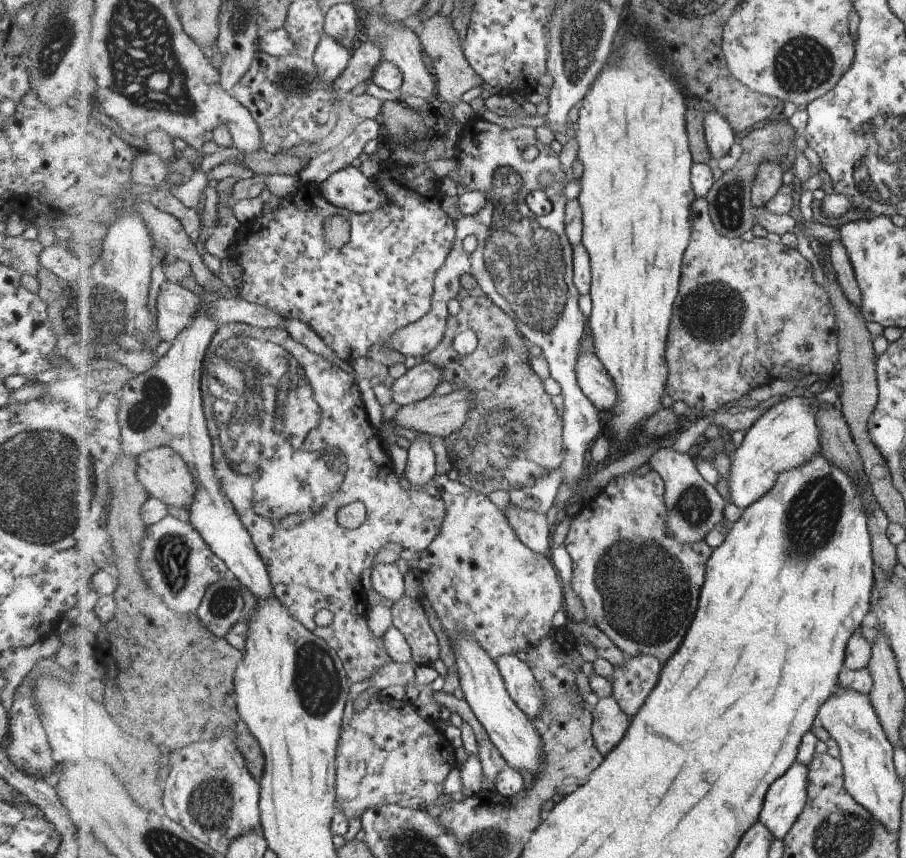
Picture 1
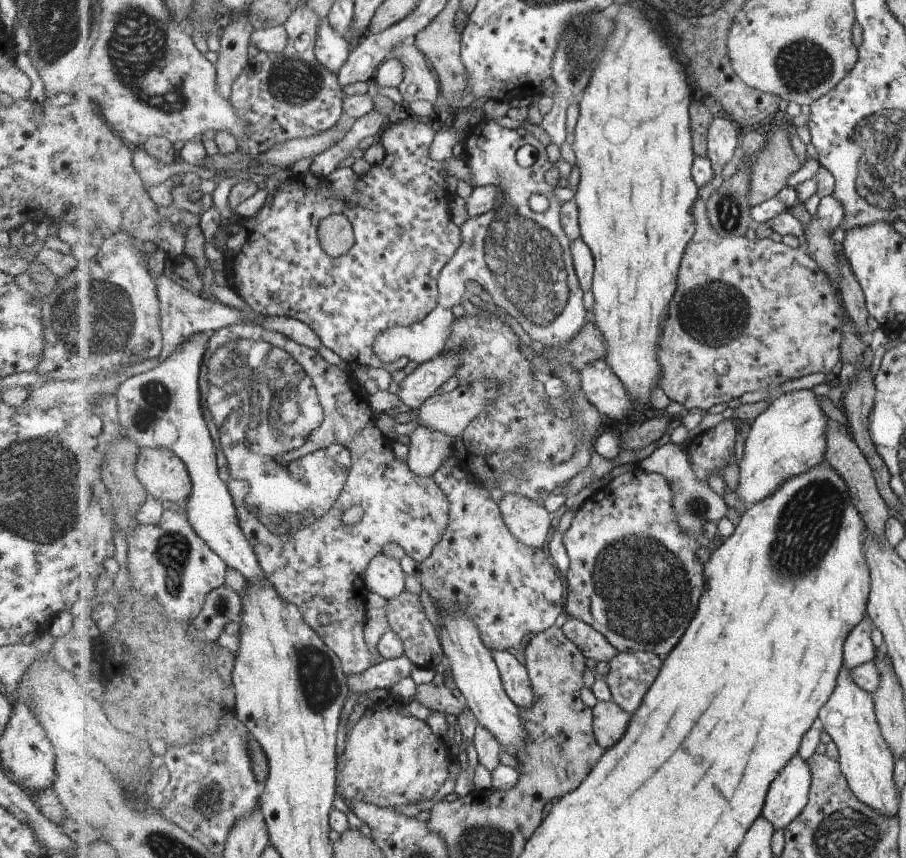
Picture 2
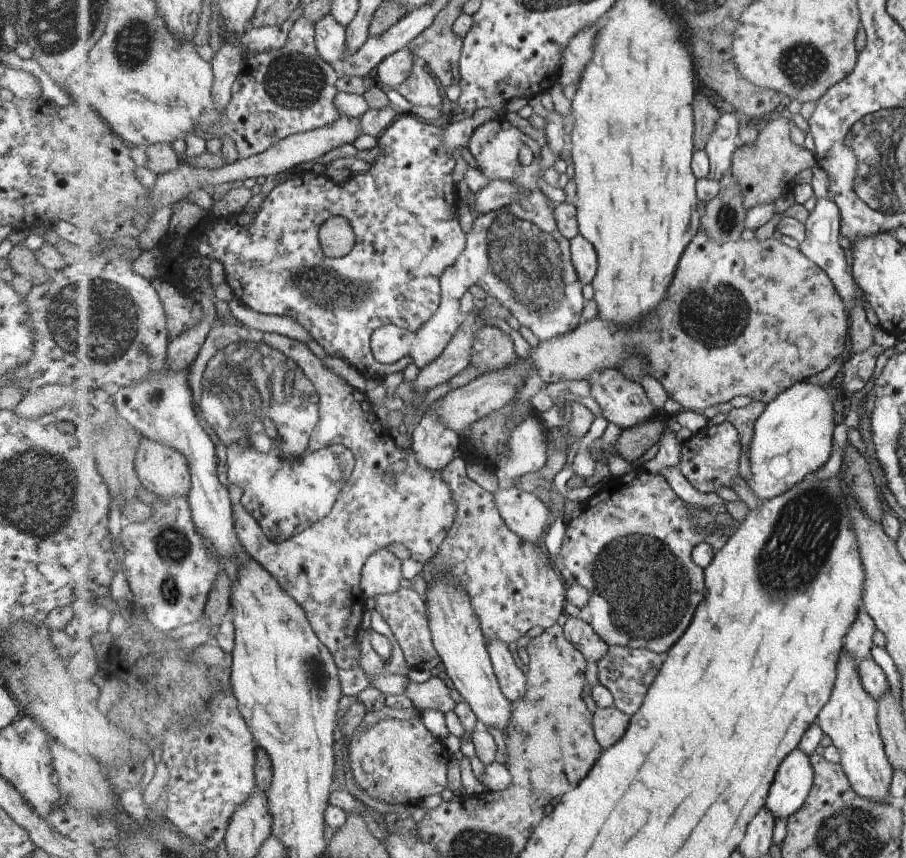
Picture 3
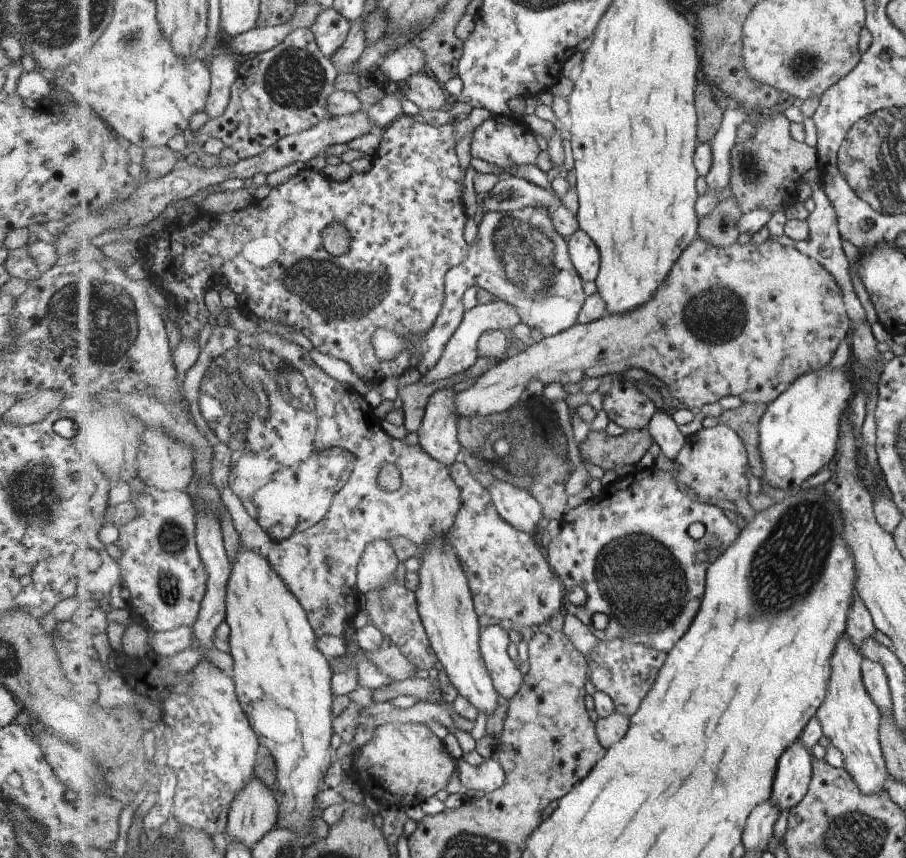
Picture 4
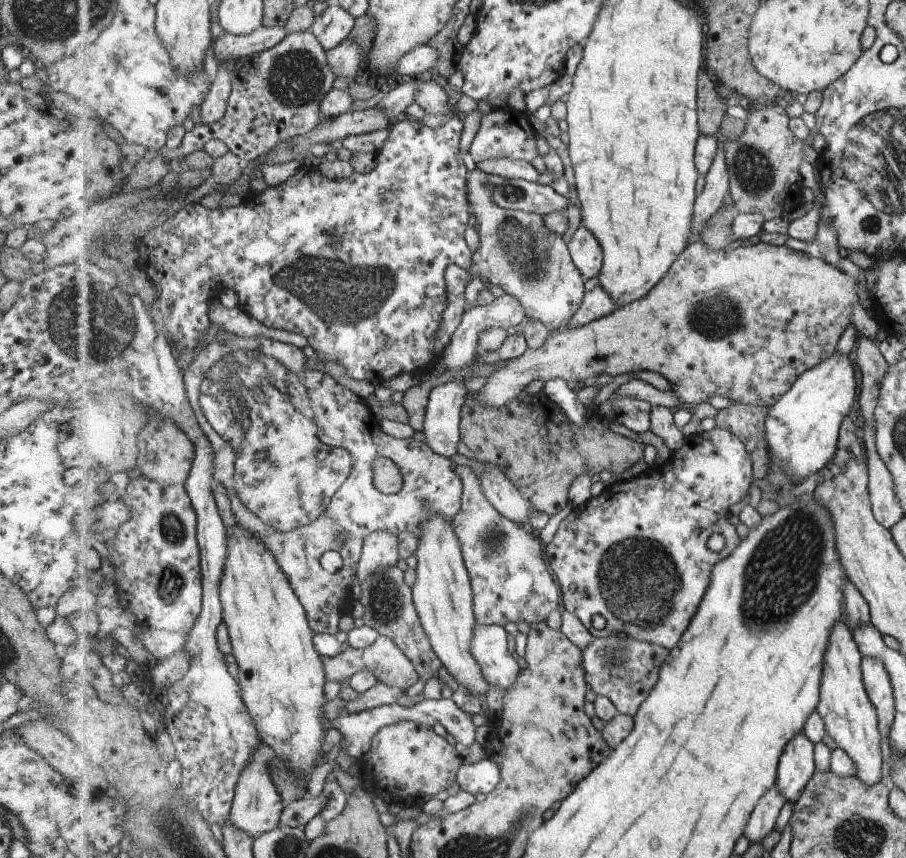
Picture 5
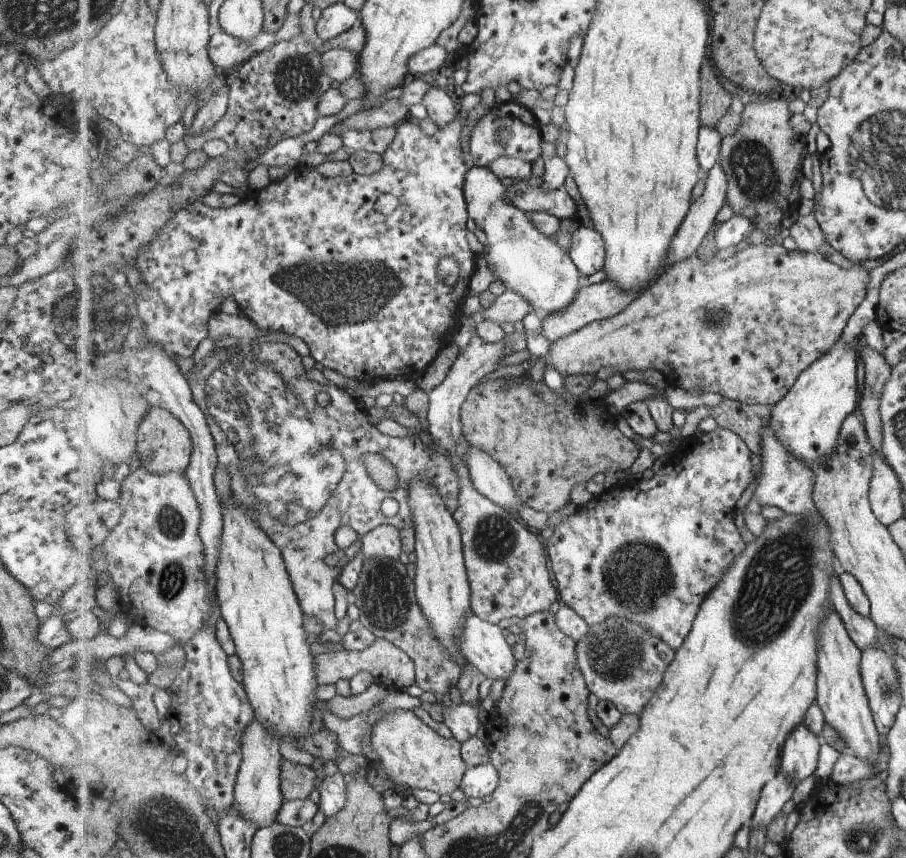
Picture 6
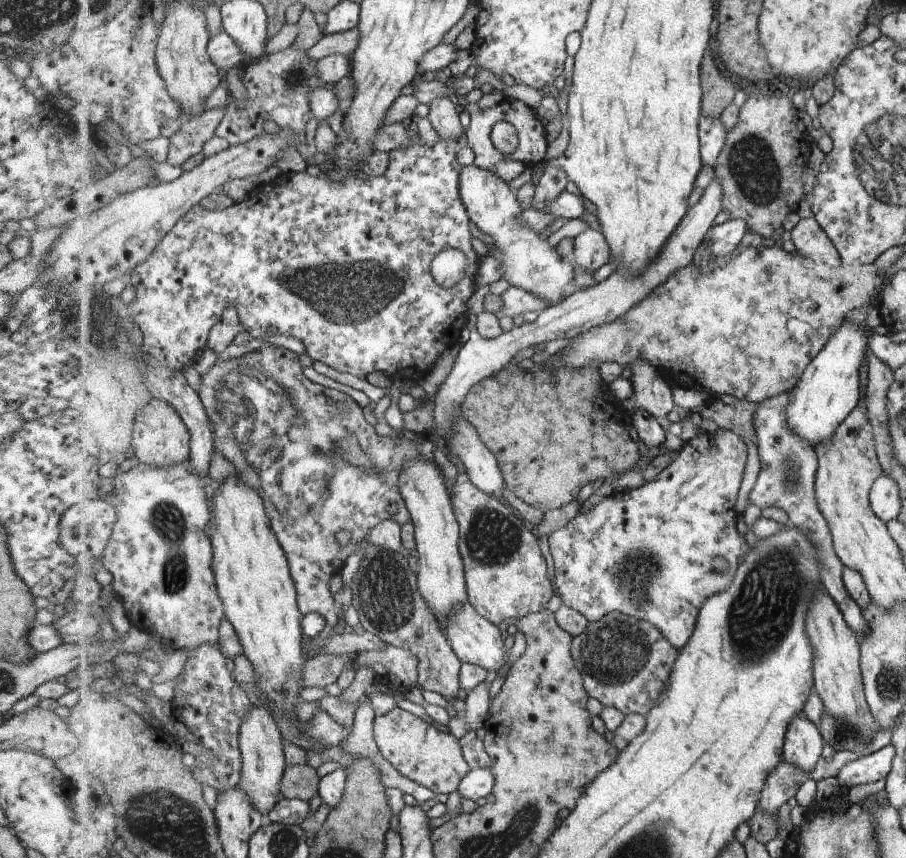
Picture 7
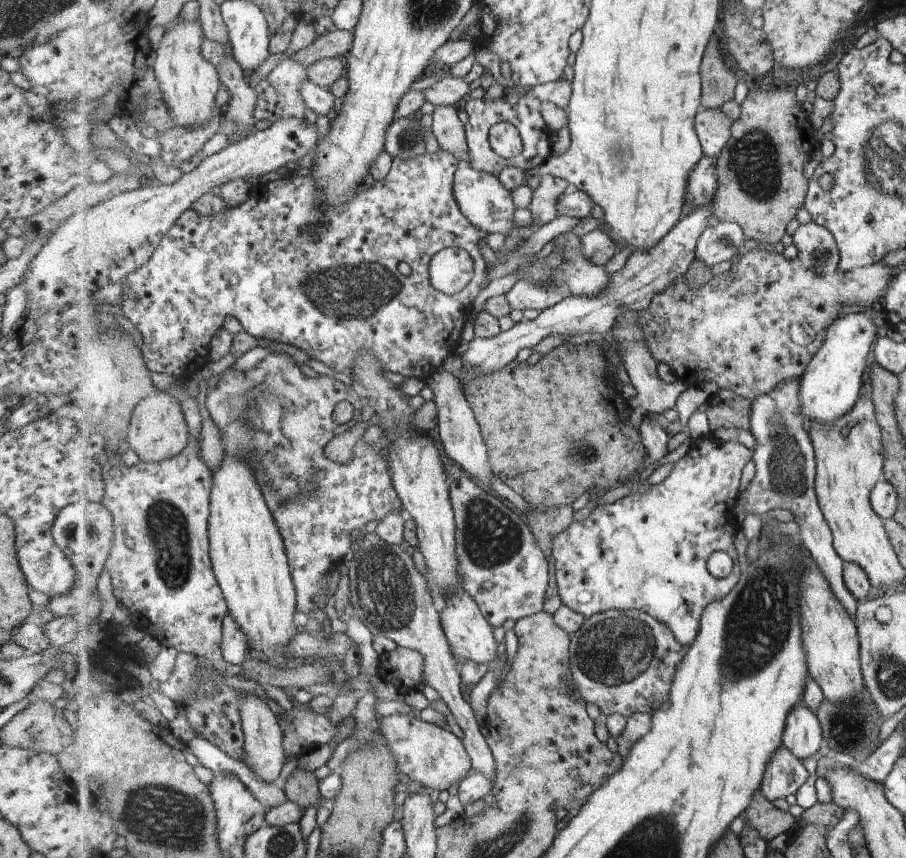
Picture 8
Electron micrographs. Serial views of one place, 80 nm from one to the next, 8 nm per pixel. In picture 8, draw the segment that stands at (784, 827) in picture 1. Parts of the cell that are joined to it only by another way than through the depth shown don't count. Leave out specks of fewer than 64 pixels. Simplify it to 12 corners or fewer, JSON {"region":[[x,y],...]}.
{"region":[[804,699],[787,717],[783,744],[801,760],[825,744]]}

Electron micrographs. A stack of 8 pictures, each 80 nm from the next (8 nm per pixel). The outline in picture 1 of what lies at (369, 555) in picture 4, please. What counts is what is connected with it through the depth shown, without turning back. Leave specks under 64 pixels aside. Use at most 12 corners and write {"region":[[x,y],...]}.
{"region":[[395,563],[372,570],[373,589],[385,600],[407,596],[405,578]]}

